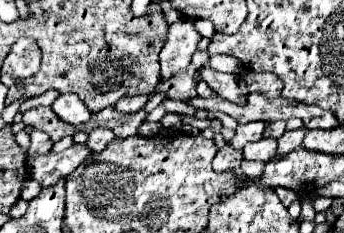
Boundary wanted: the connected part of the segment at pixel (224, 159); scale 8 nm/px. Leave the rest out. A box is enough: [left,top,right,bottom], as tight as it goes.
[213,143,243,175]

